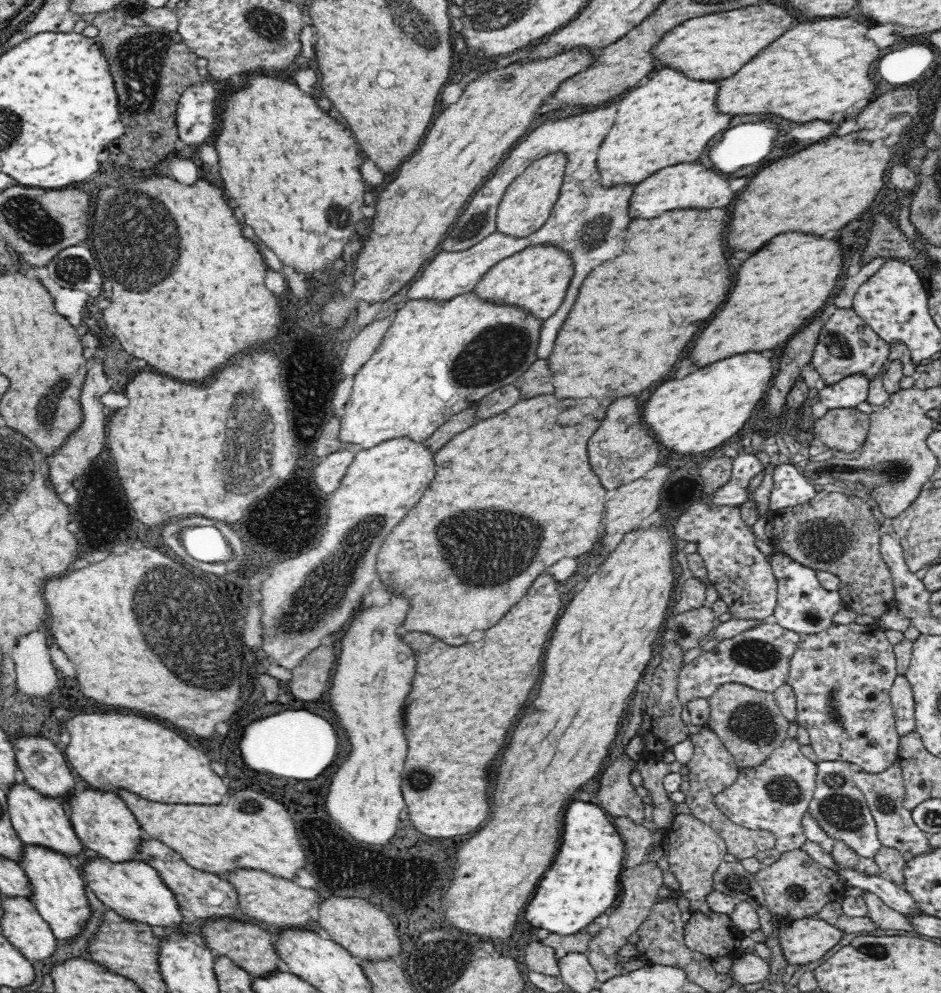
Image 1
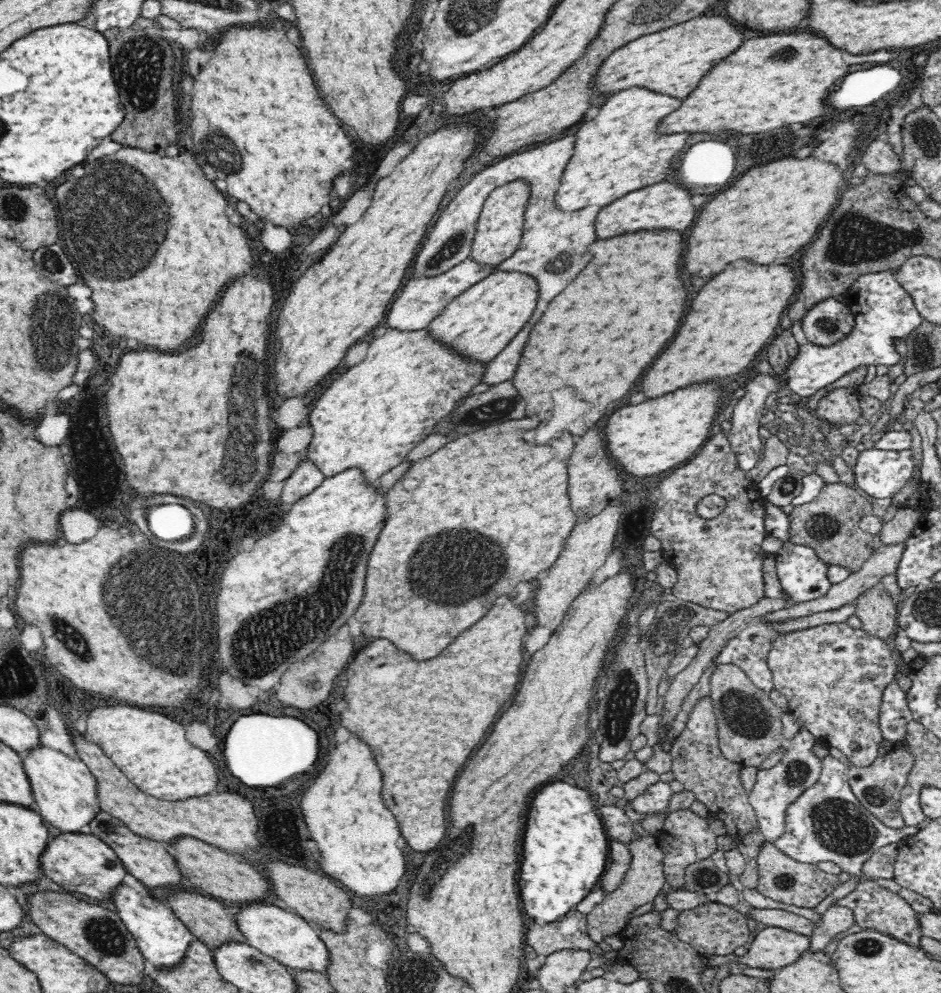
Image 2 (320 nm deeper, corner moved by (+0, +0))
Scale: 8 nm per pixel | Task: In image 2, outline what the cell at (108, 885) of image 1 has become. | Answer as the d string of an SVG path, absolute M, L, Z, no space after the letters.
M87 830L83 832L60 832L52 836L49 842L46 841L46 848L42 850L42 854L38 856L38 865L42 869L42 876L50 879L56 886L62 887L65 892L80 892L80 894L86 894L86 896L96 900L112 900L114 888L122 884L122 878L127 873L114 850L108 847L102 839L92 835Z

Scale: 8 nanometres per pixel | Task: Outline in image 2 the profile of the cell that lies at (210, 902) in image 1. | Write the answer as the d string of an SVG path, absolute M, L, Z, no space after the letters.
M100 811L92 820L87 829L92 835L102 839L108 847L114 850L118 859L124 865L126 872L135 876L146 887L150 886L178 886L182 882L182 875L176 867L174 857L166 851L165 844L150 840L132 832L121 820L114 818L106 811Z

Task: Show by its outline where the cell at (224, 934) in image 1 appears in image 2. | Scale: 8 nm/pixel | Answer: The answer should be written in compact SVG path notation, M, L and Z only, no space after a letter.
M176 891L162 899L186 928L209 948L220 942L246 942L236 927L234 915L212 896L188 891Z

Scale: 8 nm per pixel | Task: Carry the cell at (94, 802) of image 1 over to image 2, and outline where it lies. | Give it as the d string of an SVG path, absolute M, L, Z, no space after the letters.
M38 742L32 750L18 752L22 767L28 776L34 808L41 816L61 832L83 832L88 829L90 820L101 811L96 798L96 778L80 758L72 758L59 750Z

